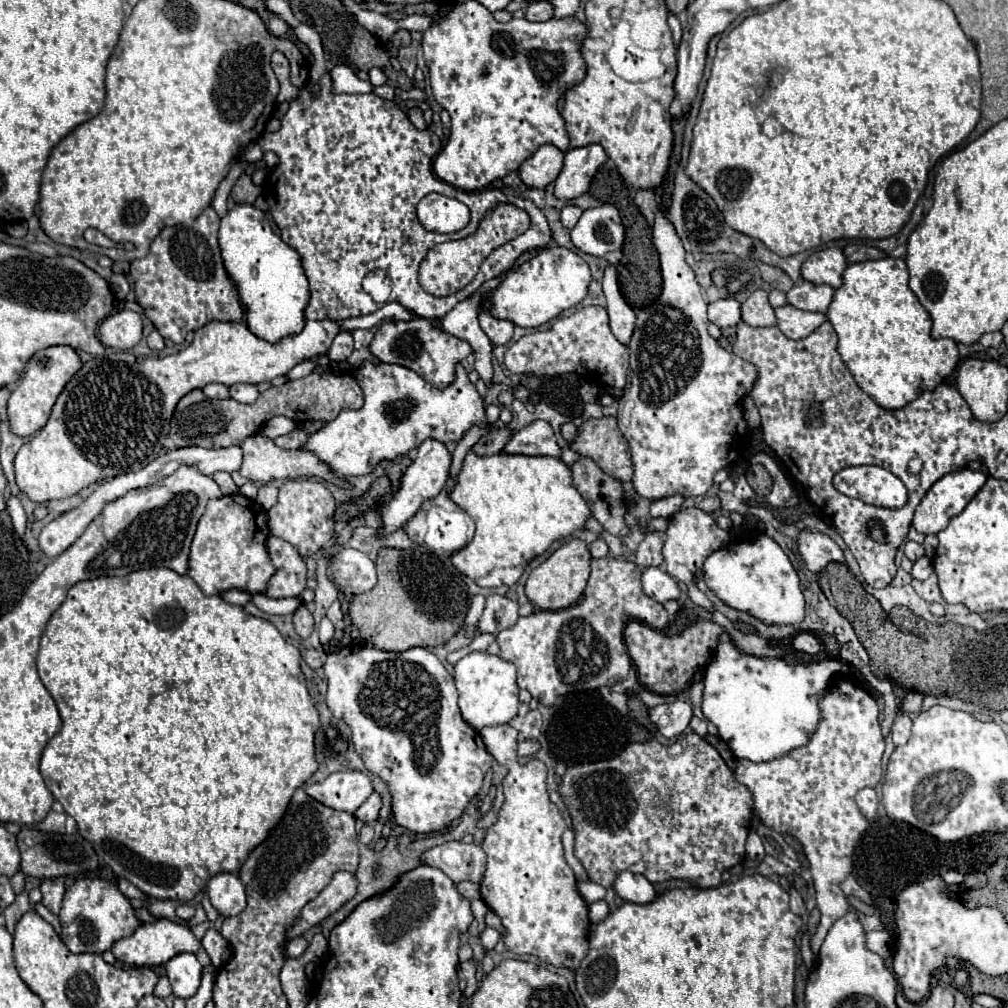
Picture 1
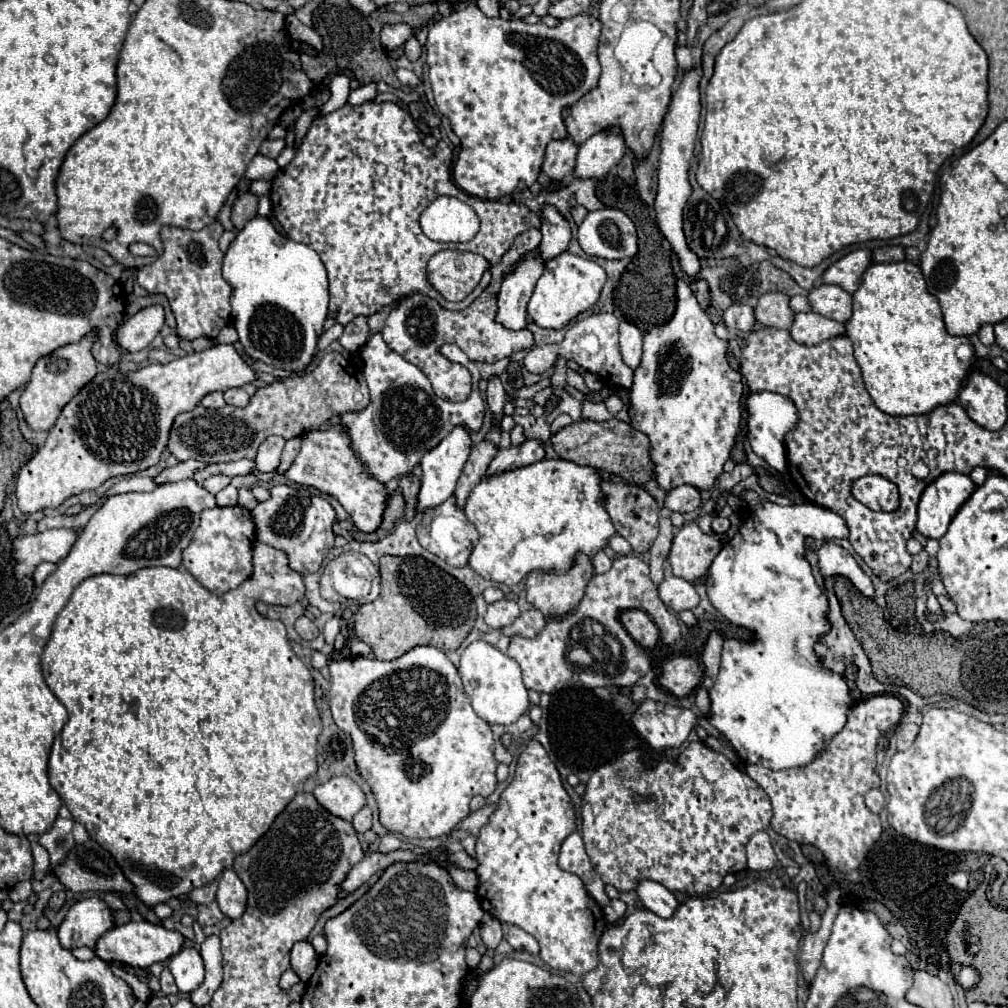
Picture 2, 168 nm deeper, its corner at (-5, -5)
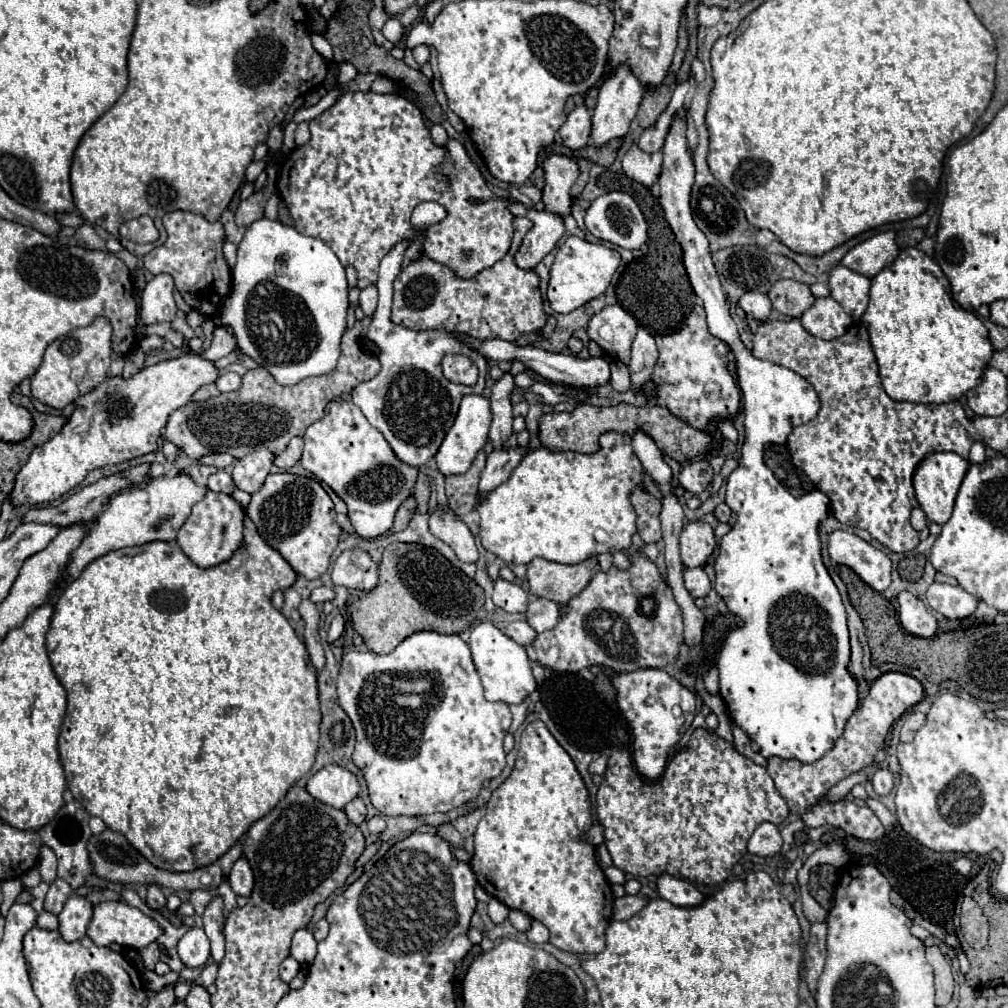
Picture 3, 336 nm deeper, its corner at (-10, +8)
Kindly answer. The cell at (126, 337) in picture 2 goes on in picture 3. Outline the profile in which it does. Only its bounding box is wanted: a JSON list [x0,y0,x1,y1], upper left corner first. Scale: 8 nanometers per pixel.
[140,273,176,325]

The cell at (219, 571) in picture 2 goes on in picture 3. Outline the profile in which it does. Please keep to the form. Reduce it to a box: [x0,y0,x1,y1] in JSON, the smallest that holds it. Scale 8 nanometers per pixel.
[178,491,244,567]

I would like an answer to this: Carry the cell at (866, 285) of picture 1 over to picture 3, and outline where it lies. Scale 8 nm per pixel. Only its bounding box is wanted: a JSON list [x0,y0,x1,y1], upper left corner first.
[862,247,992,403]

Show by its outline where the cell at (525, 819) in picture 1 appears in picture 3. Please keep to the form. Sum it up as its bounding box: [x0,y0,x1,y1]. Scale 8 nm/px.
[472,721,614,953]

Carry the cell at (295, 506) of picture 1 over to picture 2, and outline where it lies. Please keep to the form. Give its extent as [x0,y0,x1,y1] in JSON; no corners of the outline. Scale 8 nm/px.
[251,484,335,576]

